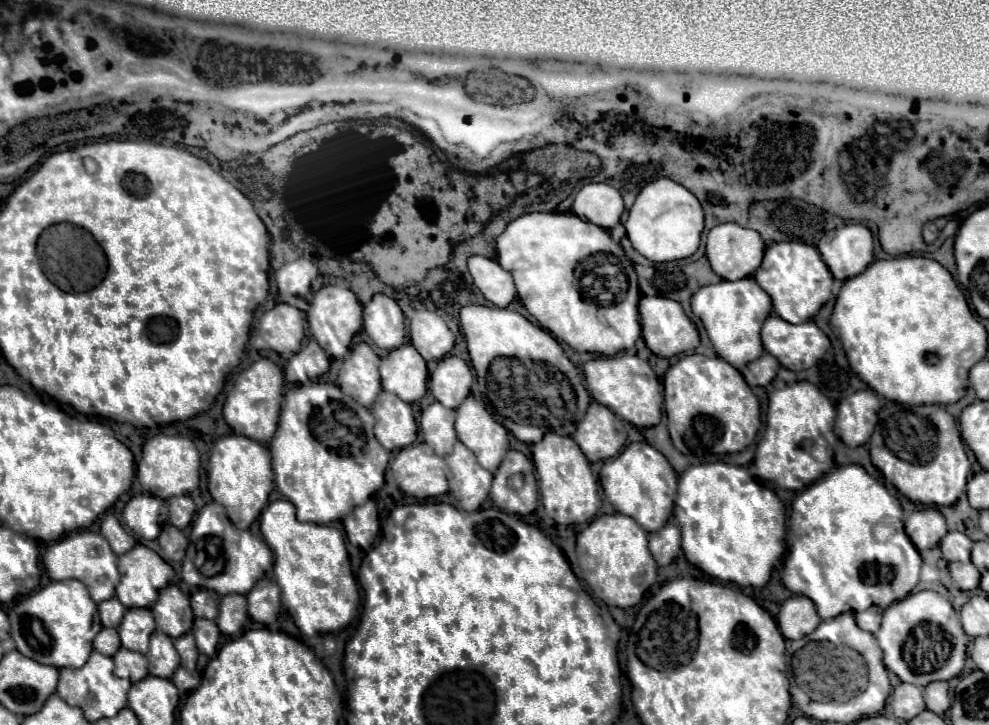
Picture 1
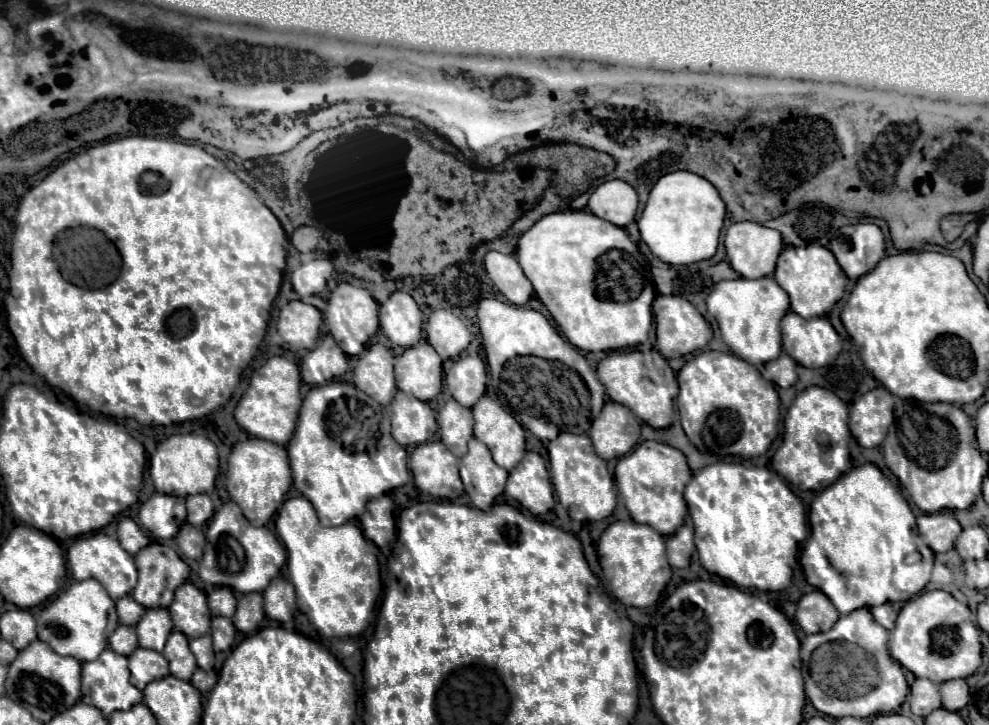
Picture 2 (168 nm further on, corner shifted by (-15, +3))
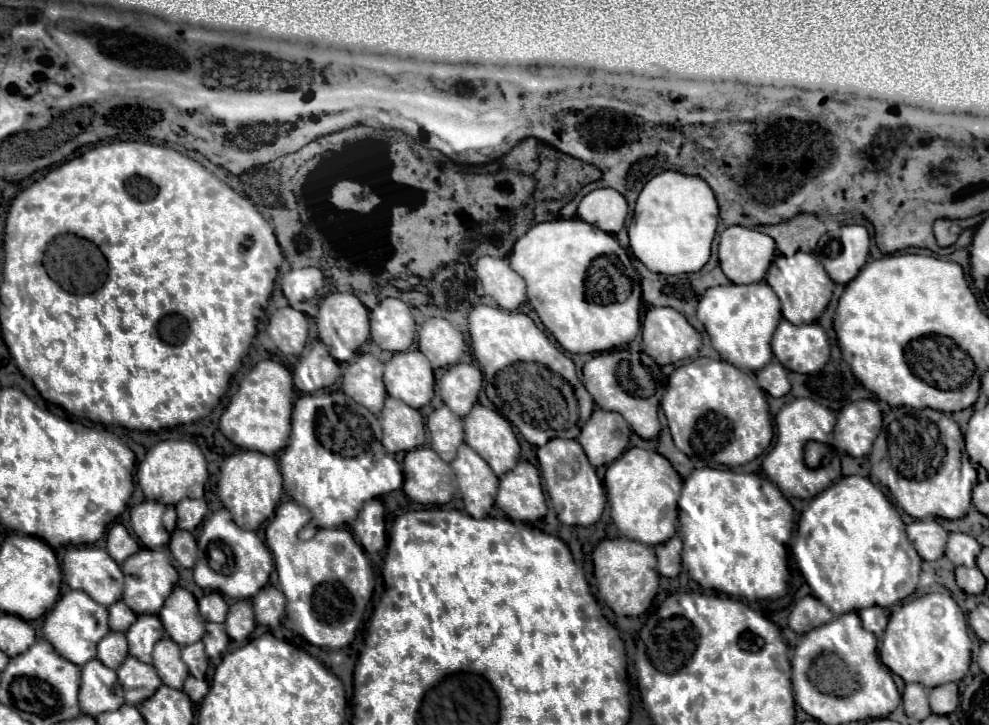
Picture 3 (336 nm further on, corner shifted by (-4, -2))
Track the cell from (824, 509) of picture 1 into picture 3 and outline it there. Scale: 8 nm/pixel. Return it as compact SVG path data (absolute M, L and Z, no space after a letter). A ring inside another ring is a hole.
M860 475L840 478L810 501L798 521L789 549L806 583L810 585L812 595L828 605L834 615L860 611L874 605L890 607L914 593L921 574L922 559L917 551L908 551L910 541L906 539L904 523L898 511L870 479ZM848 497L852 497L852 521L848 521Z

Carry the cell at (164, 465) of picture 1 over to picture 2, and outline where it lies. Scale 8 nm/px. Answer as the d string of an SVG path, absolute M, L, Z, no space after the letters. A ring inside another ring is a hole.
M173 434L157 444L155 454L149 462L149 472L157 492L185 498L189 494L209 494L215 486L219 456L215 444L207 436L199 434Z

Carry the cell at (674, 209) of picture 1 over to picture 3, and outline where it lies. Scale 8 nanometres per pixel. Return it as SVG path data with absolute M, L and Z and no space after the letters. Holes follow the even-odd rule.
M664 171L652 177L638 195L634 219L628 227L630 251L650 271L682 275L700 271L708 259L718 227L718 203L710 185L696 175Z

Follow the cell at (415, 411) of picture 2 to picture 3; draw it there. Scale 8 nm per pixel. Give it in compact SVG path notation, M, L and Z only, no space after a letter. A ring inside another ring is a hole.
M388 397L384 403L384 449L388 453L412 451L426 441L424 419L418 409Z

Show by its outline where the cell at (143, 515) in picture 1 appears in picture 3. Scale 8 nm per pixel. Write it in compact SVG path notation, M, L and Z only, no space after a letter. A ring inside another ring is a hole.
M144 501L132 507L130 525L138 535L140 543L148 549L166 545L177 527L176 521L177 514L173 506L162 505L156 501Z

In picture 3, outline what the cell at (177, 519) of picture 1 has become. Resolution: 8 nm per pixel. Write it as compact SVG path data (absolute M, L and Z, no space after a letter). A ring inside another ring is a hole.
M184 499L176 505L176 513L178 513L178 529L186 529L194 533L206 513L206 501L204 499Z

